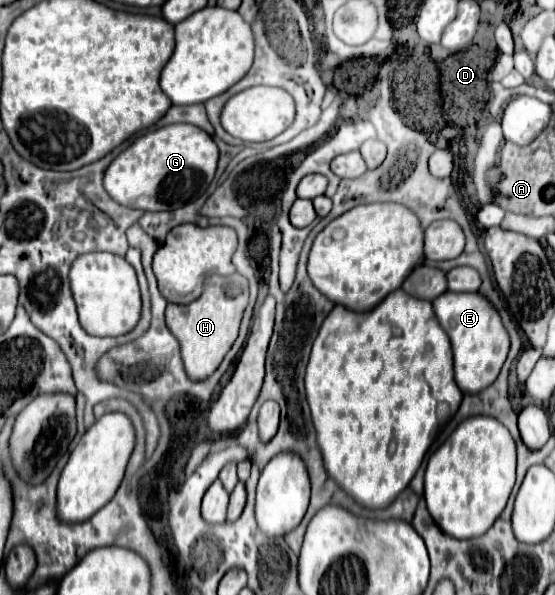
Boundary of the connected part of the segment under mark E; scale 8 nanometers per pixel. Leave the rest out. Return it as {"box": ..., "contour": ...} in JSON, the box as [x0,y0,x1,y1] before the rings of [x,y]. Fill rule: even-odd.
{"box":[434,292,510,394],"contour":[[[444,292],[434,302],[434,312],[450,336],[454,350],[454,378],[464,394],[478,394],[490,386],[506,362],[510,336],[500,320],[500,314],[480,292]]]}

